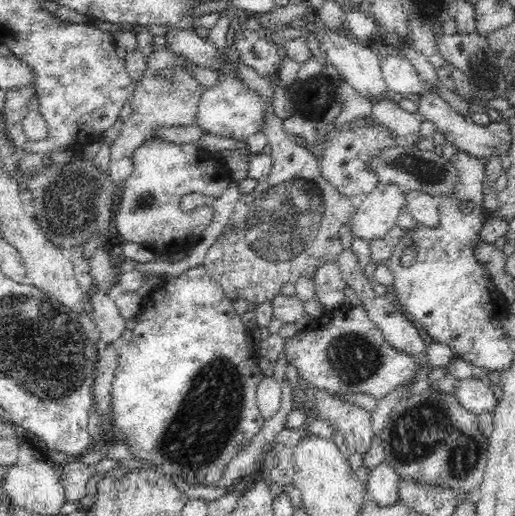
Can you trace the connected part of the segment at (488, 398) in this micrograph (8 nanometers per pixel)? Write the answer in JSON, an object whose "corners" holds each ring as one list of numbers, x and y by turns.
{"corners":[[464,378,464,380,460,380,456,384,453,394,460,401,460,405,477,415,492,413,494,408,497,407,498,399,494,396,494,392,487,380]]}

